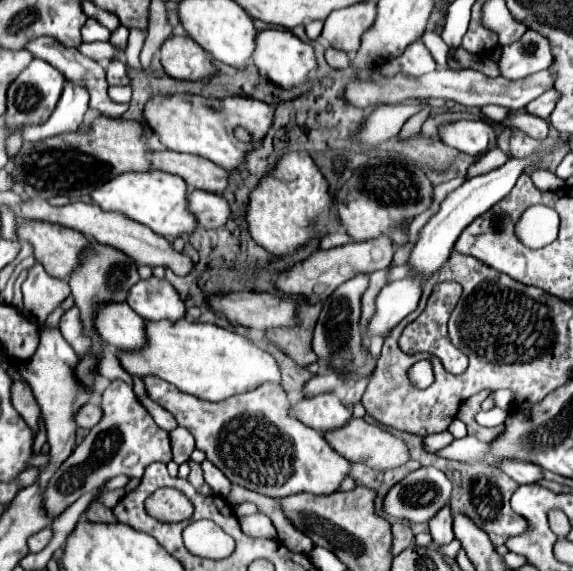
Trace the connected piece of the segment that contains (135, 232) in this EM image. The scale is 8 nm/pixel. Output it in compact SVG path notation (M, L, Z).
M26 201L22 207L20 207L20 213L18 217L24 217L24 219L40 219L40 221L50 221L50 223L58 223L58 225L64 225L64 227L70 227L70 229L76 229L80 231L82 235L86 235L88 239L96 239L98 243L104 243L104 245L112 245L120 251L124 251L126 255L130 255L134 261L142 263L142 265L150 265L150 267L168 267L172 269L176 275L184 277L188 275L192 269L194 269L194 263L188 255L184 253L178 253L174 251L172 243L160 235L156 235L154 231L150 231L148 227L120 215L120 213L106 213L106 211L100 211L100 207L96 207L94 203L68 203L64 207L52 207L50 203L46 201Z

